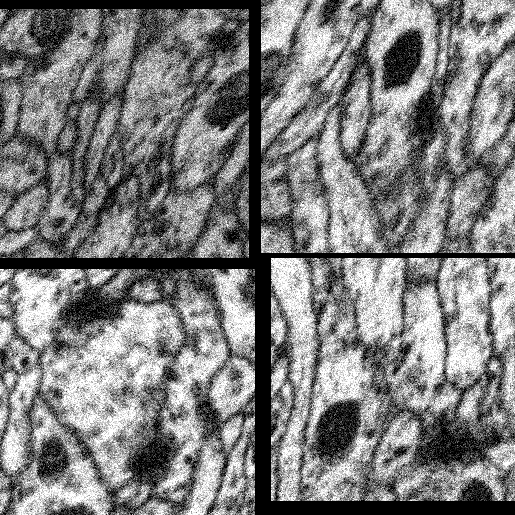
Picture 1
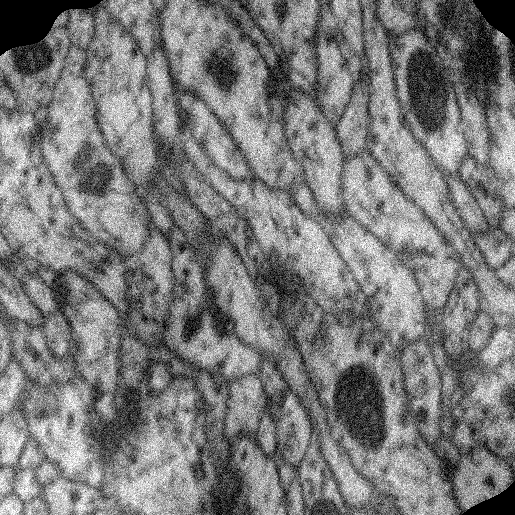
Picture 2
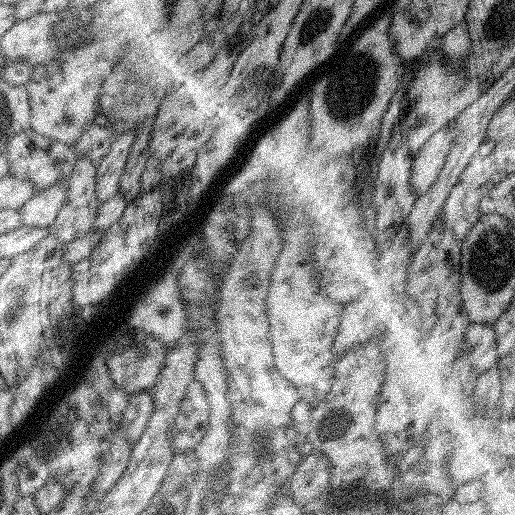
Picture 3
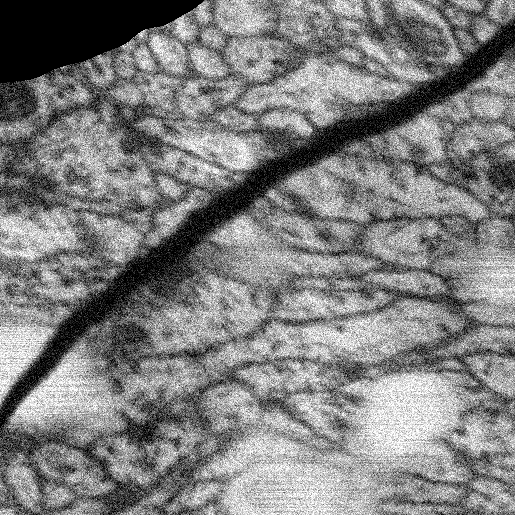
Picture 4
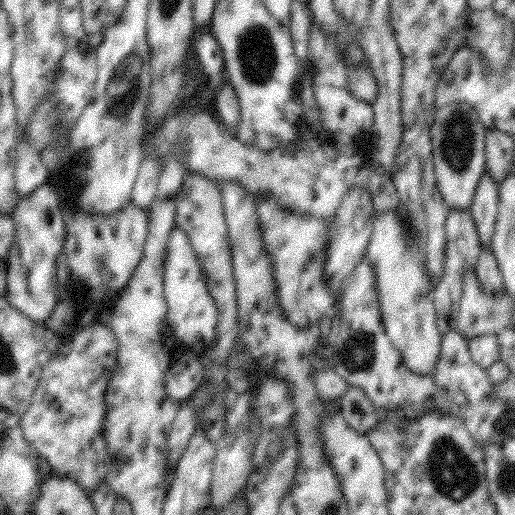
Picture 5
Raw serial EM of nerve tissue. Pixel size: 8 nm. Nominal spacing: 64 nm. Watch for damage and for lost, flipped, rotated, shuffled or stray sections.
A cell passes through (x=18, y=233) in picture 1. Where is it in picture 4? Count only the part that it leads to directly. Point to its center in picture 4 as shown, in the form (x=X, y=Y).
(x=205, y=65)

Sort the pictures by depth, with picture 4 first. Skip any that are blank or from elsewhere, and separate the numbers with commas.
4, 2, 1, 3, 5

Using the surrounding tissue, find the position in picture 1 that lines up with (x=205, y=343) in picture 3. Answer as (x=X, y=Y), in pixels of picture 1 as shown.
(x=302, y=343)

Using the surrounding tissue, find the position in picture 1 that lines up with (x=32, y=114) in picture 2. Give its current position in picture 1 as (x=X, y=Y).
(x=228, y=15)

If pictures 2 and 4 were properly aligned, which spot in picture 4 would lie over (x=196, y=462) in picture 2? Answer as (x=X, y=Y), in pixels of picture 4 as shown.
(x=77, y=175)

